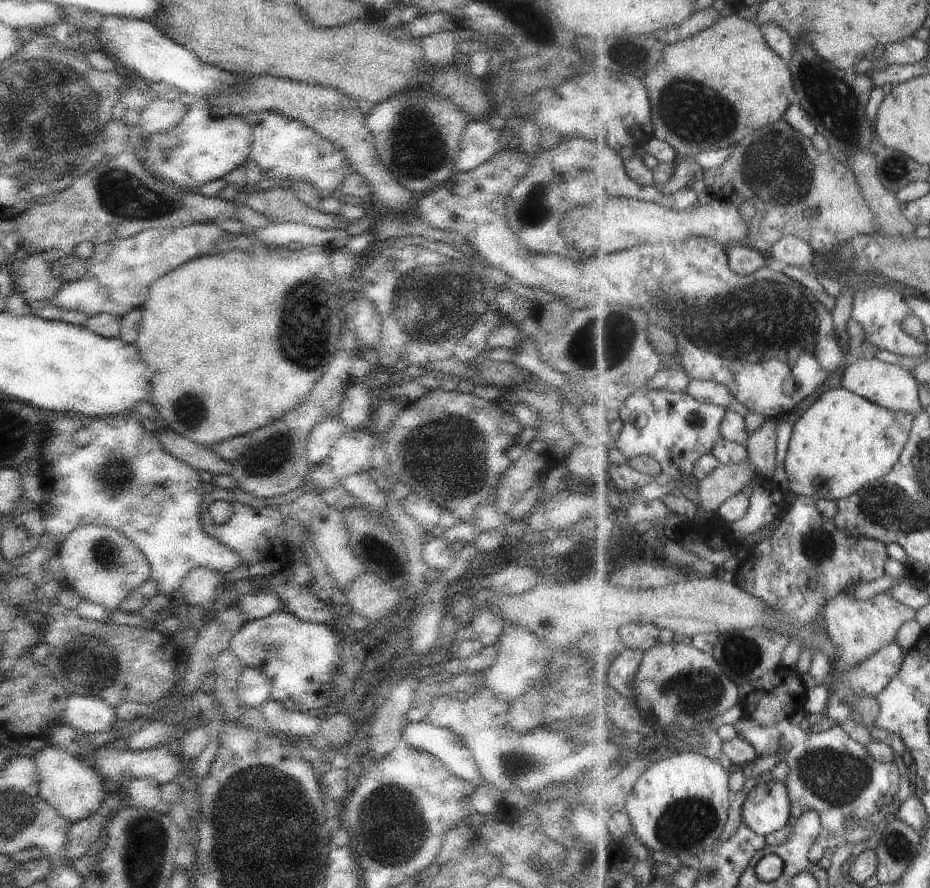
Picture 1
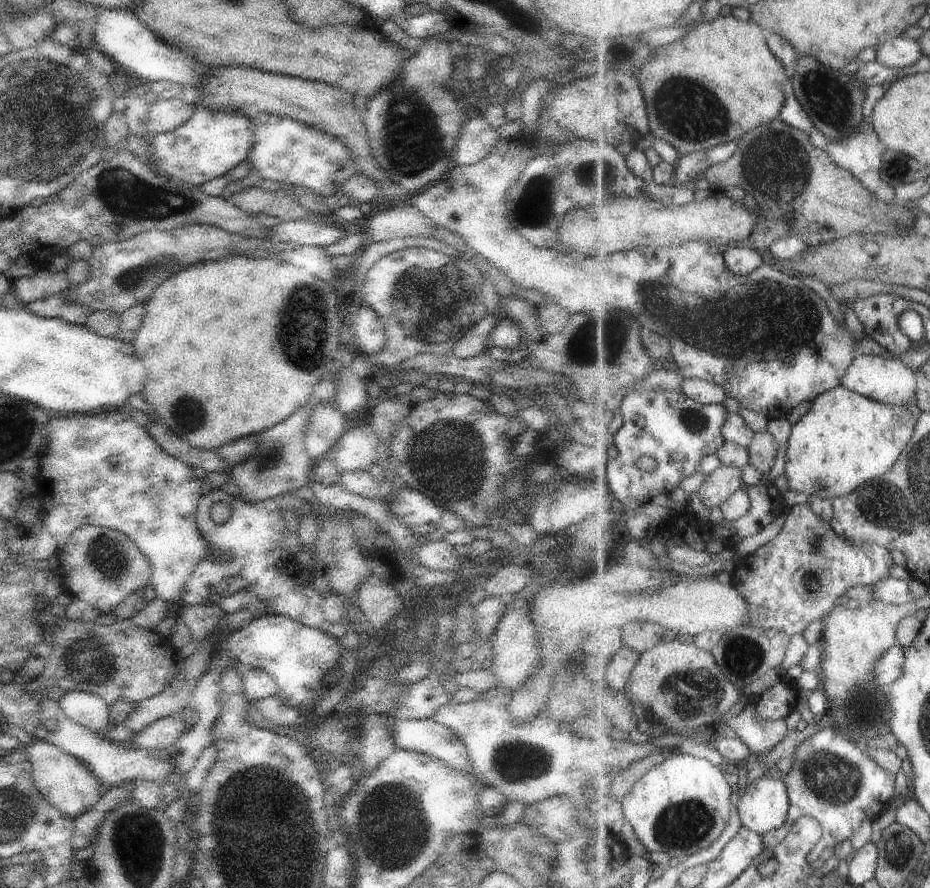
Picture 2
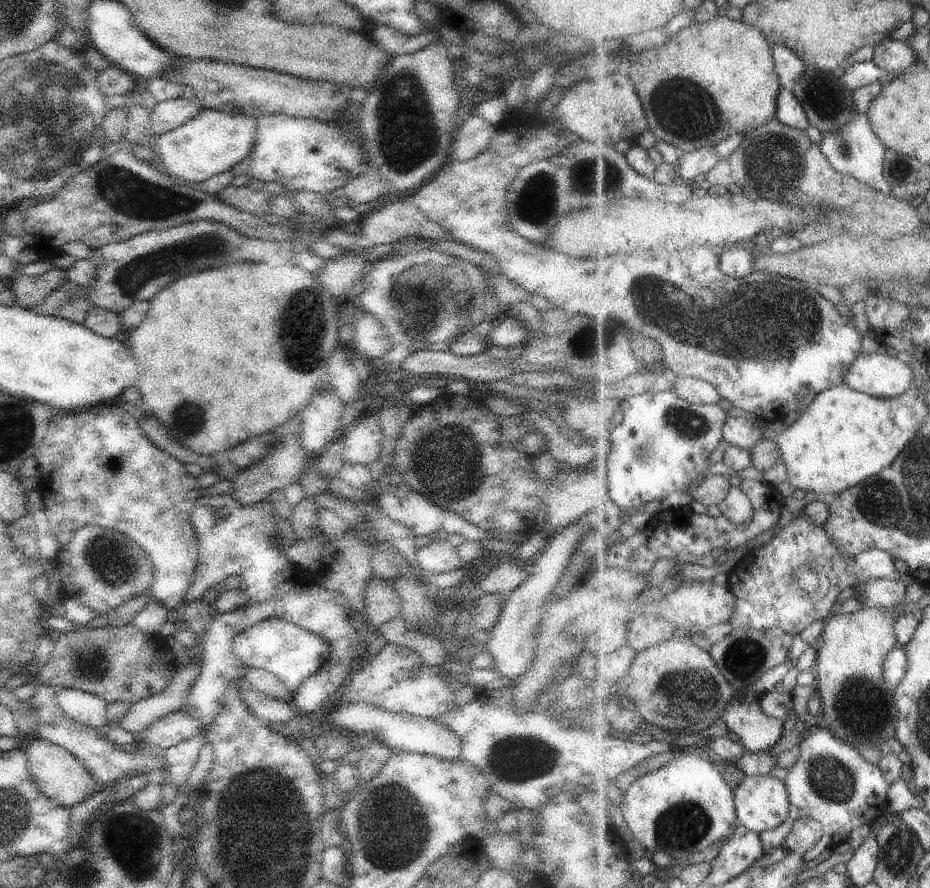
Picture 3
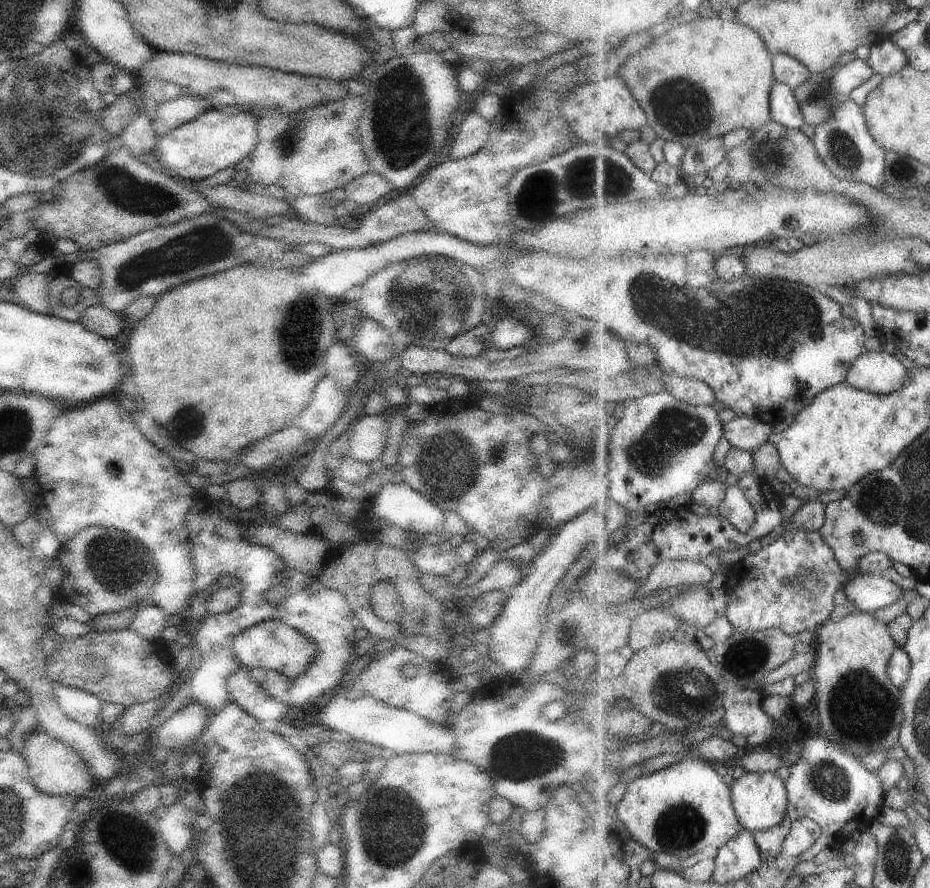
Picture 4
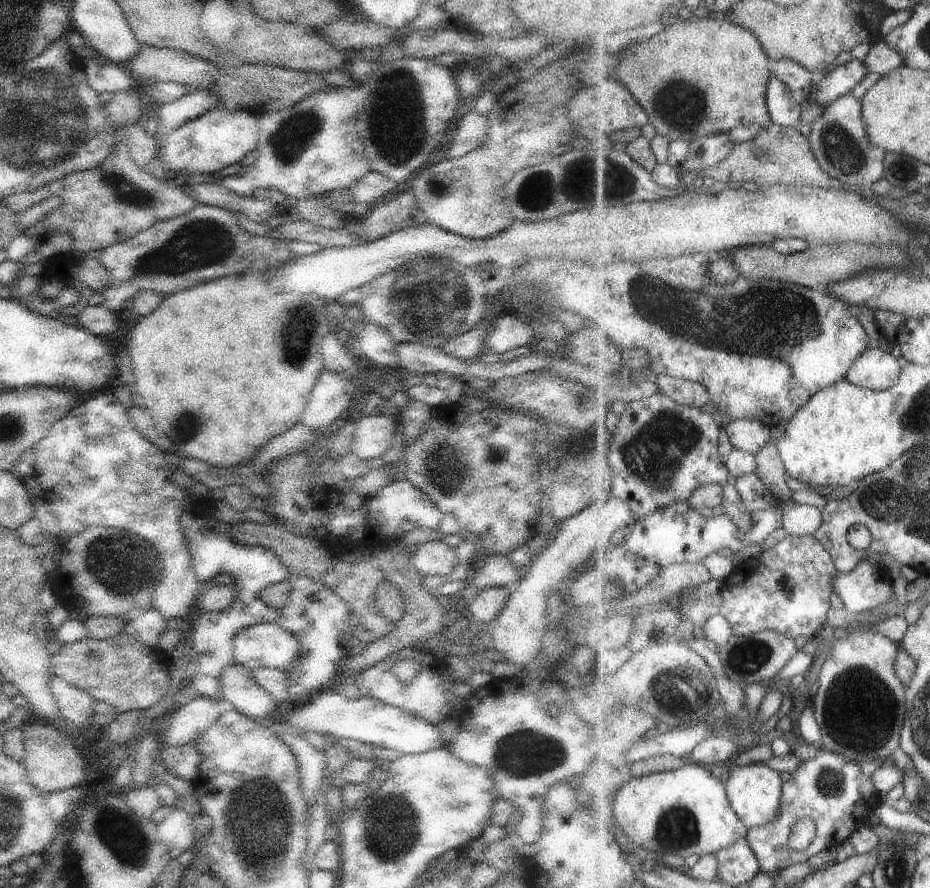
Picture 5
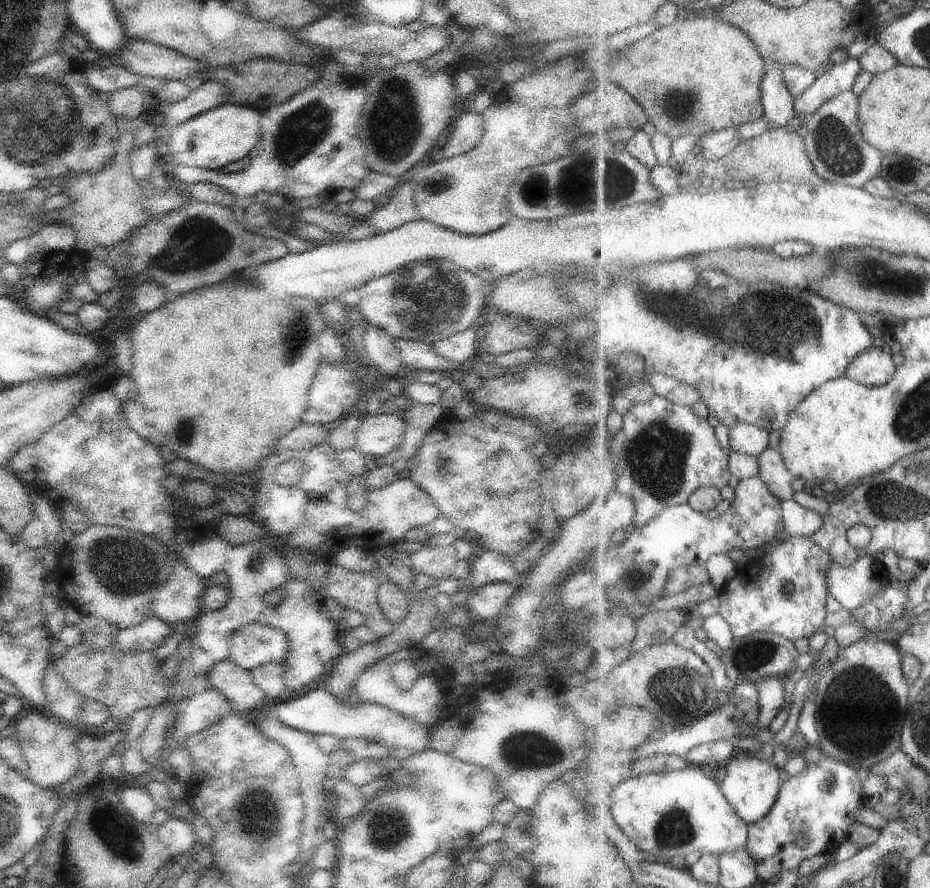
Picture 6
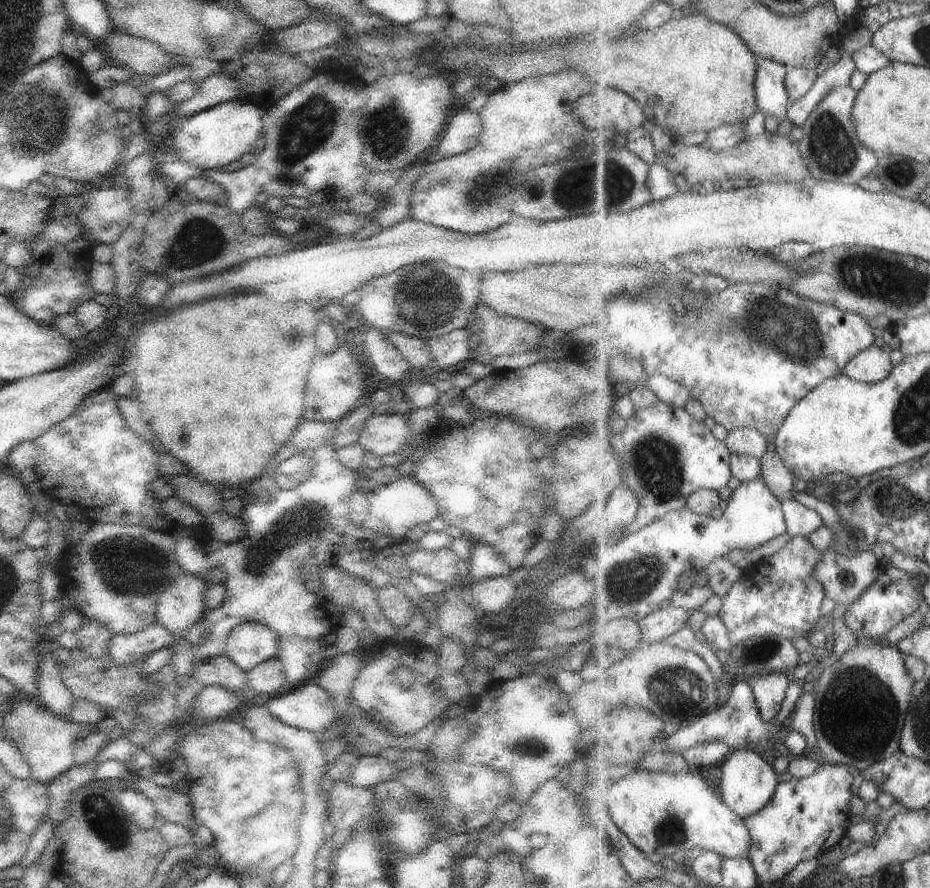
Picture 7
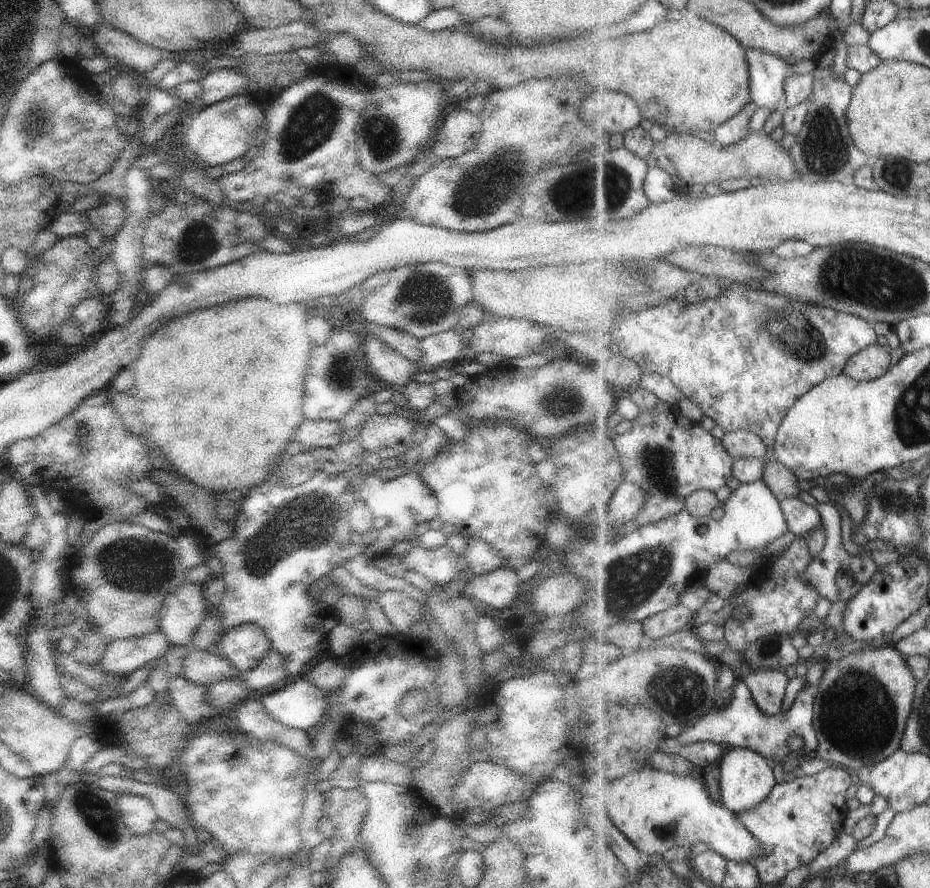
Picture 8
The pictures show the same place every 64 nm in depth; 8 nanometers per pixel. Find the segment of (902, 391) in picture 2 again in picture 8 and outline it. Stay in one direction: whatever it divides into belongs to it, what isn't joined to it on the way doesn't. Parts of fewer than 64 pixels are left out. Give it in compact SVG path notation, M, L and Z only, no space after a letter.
M875 343L853 355L845 365L844 373L858 381L870 381L883 376L891 367L889 350Z

